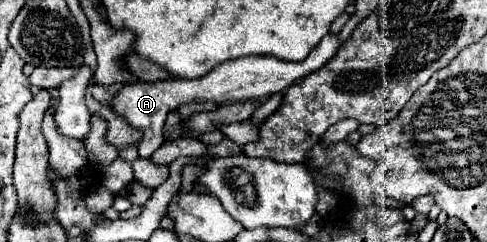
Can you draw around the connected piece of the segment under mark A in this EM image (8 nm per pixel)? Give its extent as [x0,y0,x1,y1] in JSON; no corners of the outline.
[111,35,339,158]

